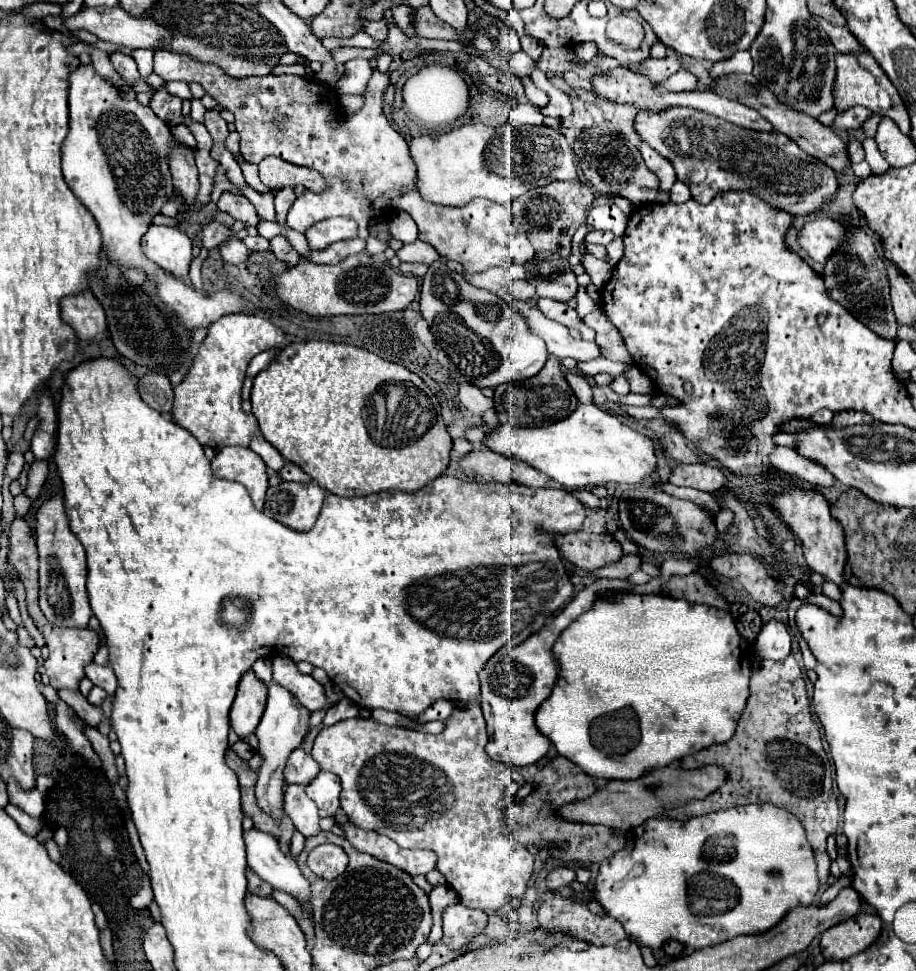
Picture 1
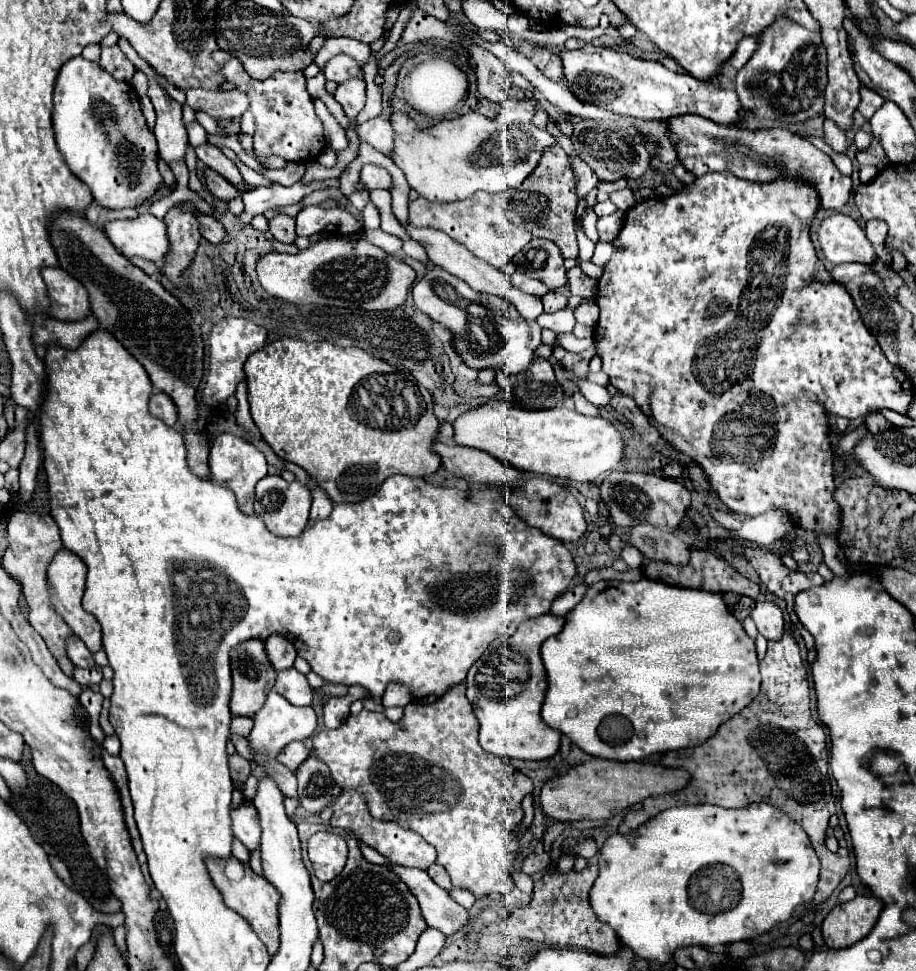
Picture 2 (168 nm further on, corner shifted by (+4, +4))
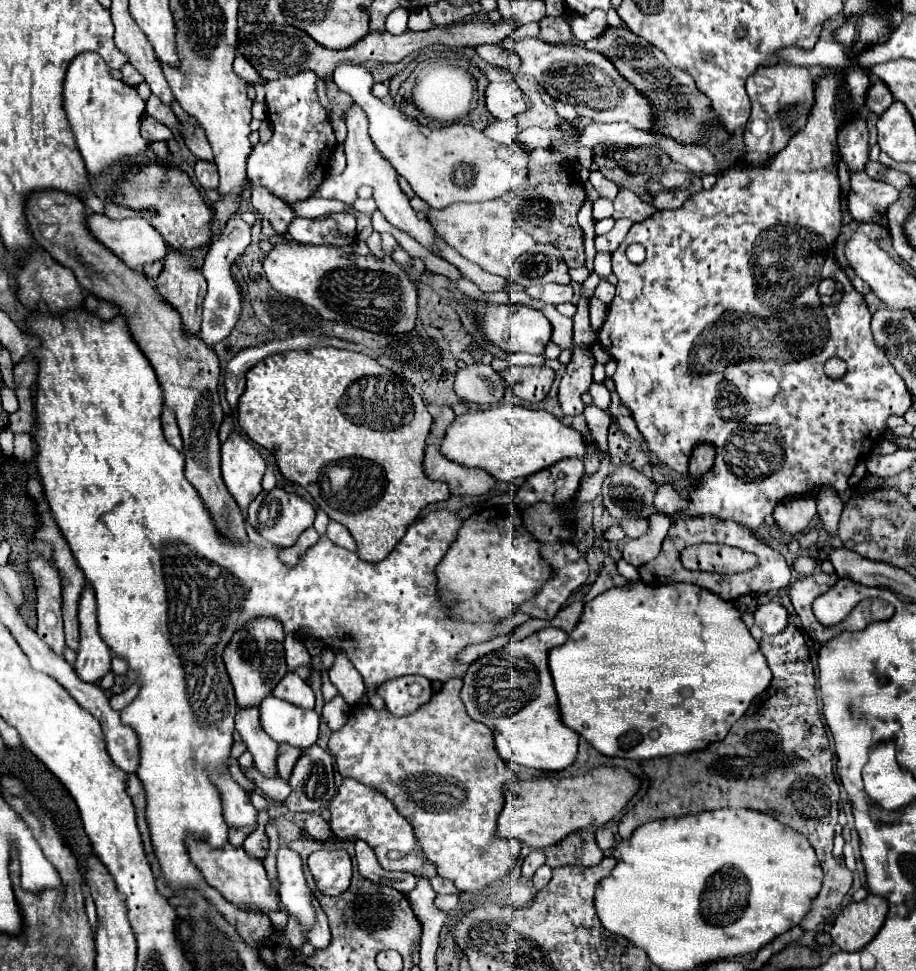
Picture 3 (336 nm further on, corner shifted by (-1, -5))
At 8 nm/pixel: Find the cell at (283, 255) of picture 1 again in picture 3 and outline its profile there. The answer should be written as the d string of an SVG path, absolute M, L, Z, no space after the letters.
M254 187L252 189L252 205L256 211L260 211L264 215L264 219L270 221L270 225L274 227L274 231L278 235L288 233L288 227L294 219L290 205L286 205L284 201L274 197L266 187Z

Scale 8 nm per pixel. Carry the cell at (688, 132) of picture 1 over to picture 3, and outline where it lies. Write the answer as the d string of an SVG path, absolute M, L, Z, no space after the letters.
M850 171L850 191L846 207L854 221L878 221L878 211L886 209L898 199L898 191L886 183L870 179L864 171Z

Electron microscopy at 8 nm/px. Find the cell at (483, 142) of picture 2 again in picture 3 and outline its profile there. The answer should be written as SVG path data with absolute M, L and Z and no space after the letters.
M344 63L336 67L334 83L366 111L370 121L368 133L376 149L384 155L384 159L390 161L396 173L410 183L412 191L432 209L446 209L448 205L460 201L474 203L496 199L526 183L530 153L520 141L510 145L496 143L486 137L484 131L462 123L428 129L416 119L406 117L398 107L372 95L374 79L366 65Z

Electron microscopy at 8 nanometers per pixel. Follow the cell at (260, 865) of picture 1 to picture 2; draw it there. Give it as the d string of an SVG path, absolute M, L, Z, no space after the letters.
M241 802L237 808L231 806L231 828L235 838L239 838L247 848L255 848L259 844L259 816L251 802Z

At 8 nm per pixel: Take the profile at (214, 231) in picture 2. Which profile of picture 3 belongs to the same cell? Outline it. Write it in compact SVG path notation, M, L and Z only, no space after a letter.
M144 165L136 171L130 171L120 183L120 191L114 201L130 209L154 209L156 217L150 221L166 239L168 245L176 249L200 249L212 241L212 211L202 201L200 193L188 179L188 175L176 167L162 165Z

